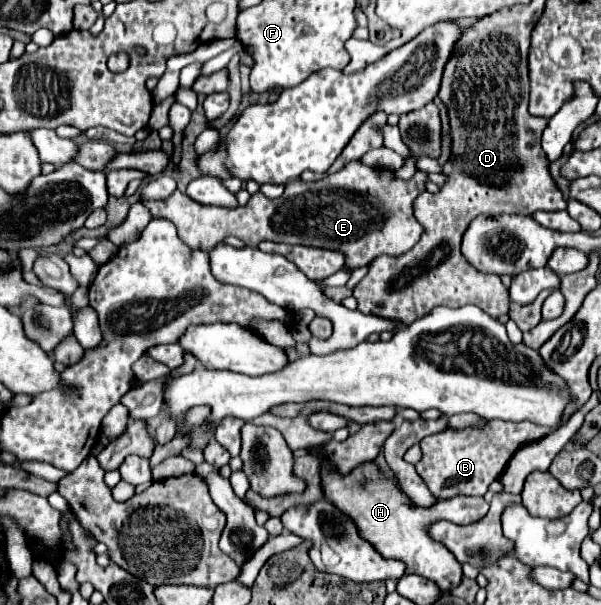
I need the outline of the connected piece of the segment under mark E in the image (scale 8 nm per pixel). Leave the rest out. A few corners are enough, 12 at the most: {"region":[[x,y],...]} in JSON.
{"region":[[347,163],[245,207],[175,191],[145,203],[191,249],[233,235],[345,255],[345,269],[421,237],[427,171]]}

